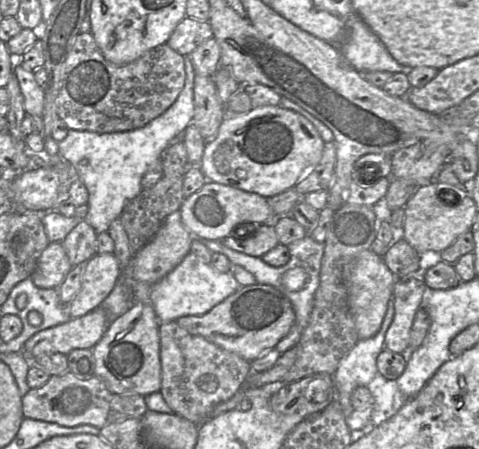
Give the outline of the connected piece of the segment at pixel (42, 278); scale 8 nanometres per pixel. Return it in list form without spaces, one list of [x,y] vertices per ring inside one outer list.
[[[53,242],[42,252],[31,278],[39,288],[58,289],[72,268],[62,242]]]

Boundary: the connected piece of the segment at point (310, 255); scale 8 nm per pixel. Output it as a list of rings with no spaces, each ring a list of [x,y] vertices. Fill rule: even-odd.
[[[308,233],[303,239],[287,245],[290,252],[290,259],[284,266],[273,267],[265,263],[261,257],[253,257],[228,248],[219,240],[200,240],[212,253],[221,253],[229,259],[232,265],[242,266],[252,273],[258,284],[271,285],[290,300],[296,319],[289,333],[277,343],[275,349],[280,353],[284,353],[290,348],[296,346],[299,343],[301,334],[308,323],[313,308],[314,295],[320,284],[321,263],[325,245],[315,241]]]

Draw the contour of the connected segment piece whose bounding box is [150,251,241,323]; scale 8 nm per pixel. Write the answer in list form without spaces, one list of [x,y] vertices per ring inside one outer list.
[[[191,251],[174,270],[151,287],[150,299],[160,323],[166,323],[183,316],[203,315],[240,287],[232,271],[220,272]]]

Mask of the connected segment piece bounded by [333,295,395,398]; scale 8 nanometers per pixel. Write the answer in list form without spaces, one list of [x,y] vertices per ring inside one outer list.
[[[394,298],[388,302],[387,312],[380,330],[373,337],[358,340],[355,346],[341,359],[333,374],[337,398],[349,398],[359,386],[367,386],[375,377],[377,357],[385,348],[385,336],[394,318]]]

